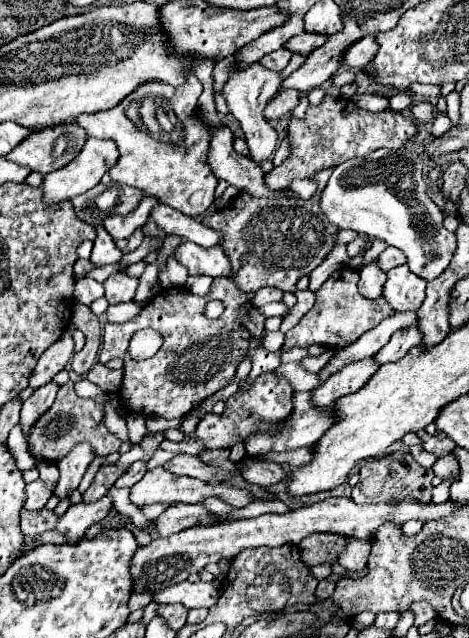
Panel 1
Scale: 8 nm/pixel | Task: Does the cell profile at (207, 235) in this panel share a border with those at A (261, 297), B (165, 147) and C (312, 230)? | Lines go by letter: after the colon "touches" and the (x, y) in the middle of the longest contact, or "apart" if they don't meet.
A: apart
B: touches (175, 209)
C: touches (216, 230)

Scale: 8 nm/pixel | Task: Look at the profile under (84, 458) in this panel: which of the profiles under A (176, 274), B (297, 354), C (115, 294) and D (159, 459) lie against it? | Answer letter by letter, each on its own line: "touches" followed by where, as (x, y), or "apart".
A: apart
B: apart
C: apart
D: apart

